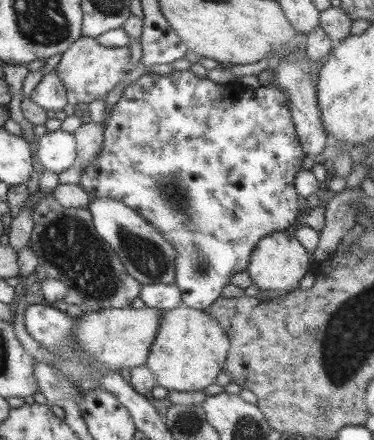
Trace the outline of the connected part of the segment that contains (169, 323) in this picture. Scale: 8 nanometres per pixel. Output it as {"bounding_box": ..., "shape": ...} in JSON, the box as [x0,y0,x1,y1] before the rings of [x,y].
{"bounding_box":[144,305,229,392],"shape":[[[180,305],[161,313],[144,366],[163,389],[177,392],[203,390],[215,381],[228,349],[229,340],[214,319],[207,316],[203,310]]]}

